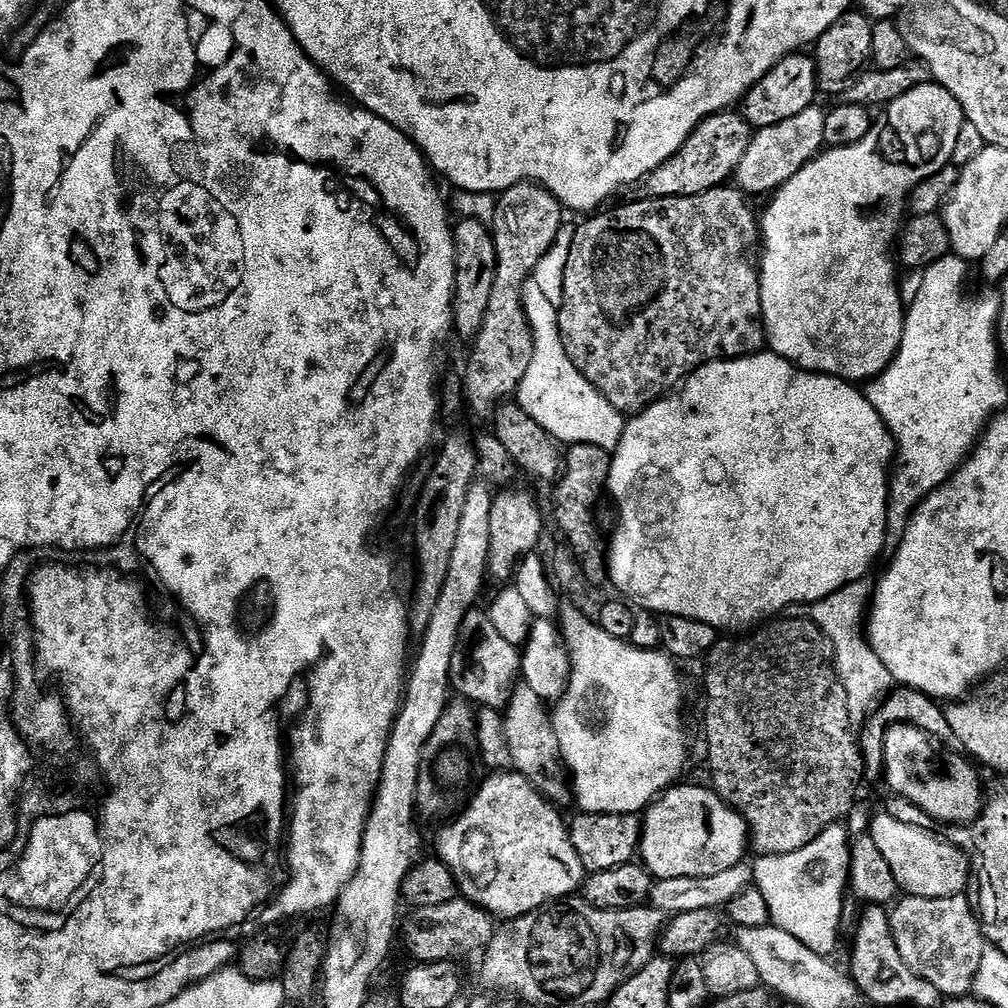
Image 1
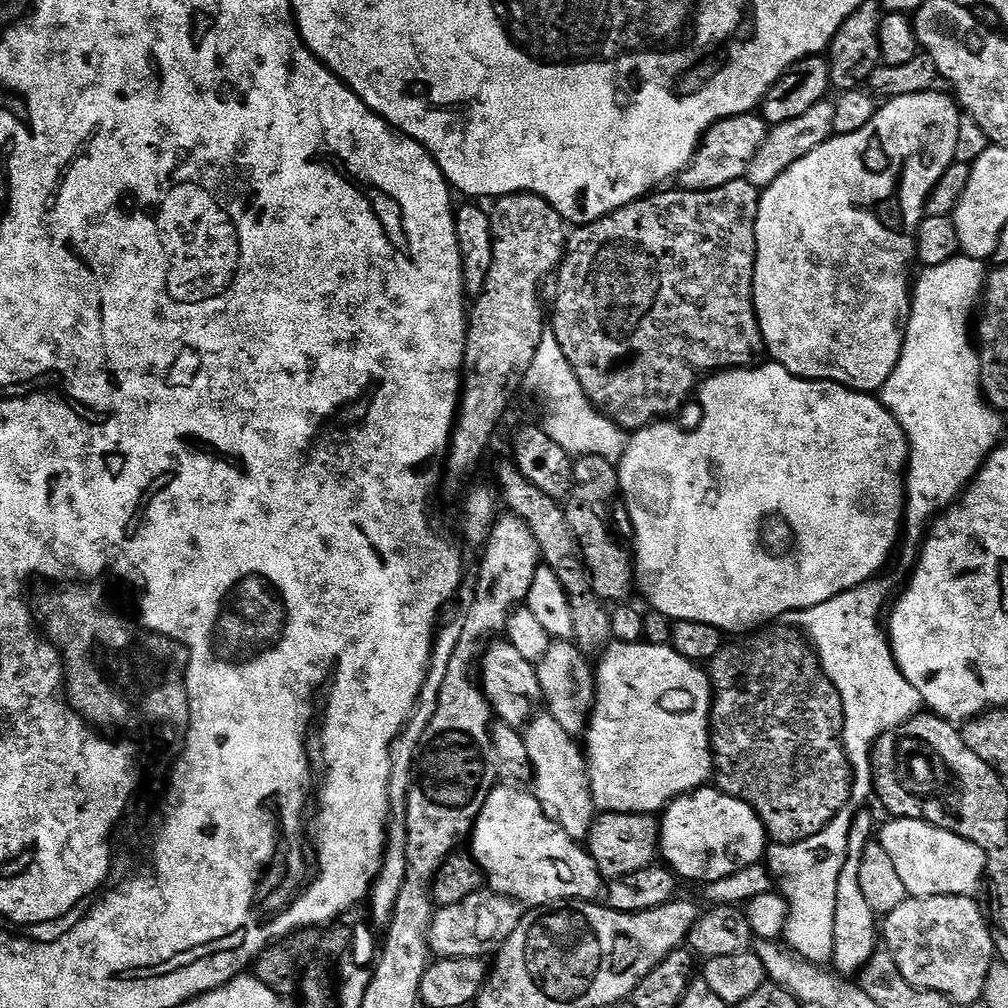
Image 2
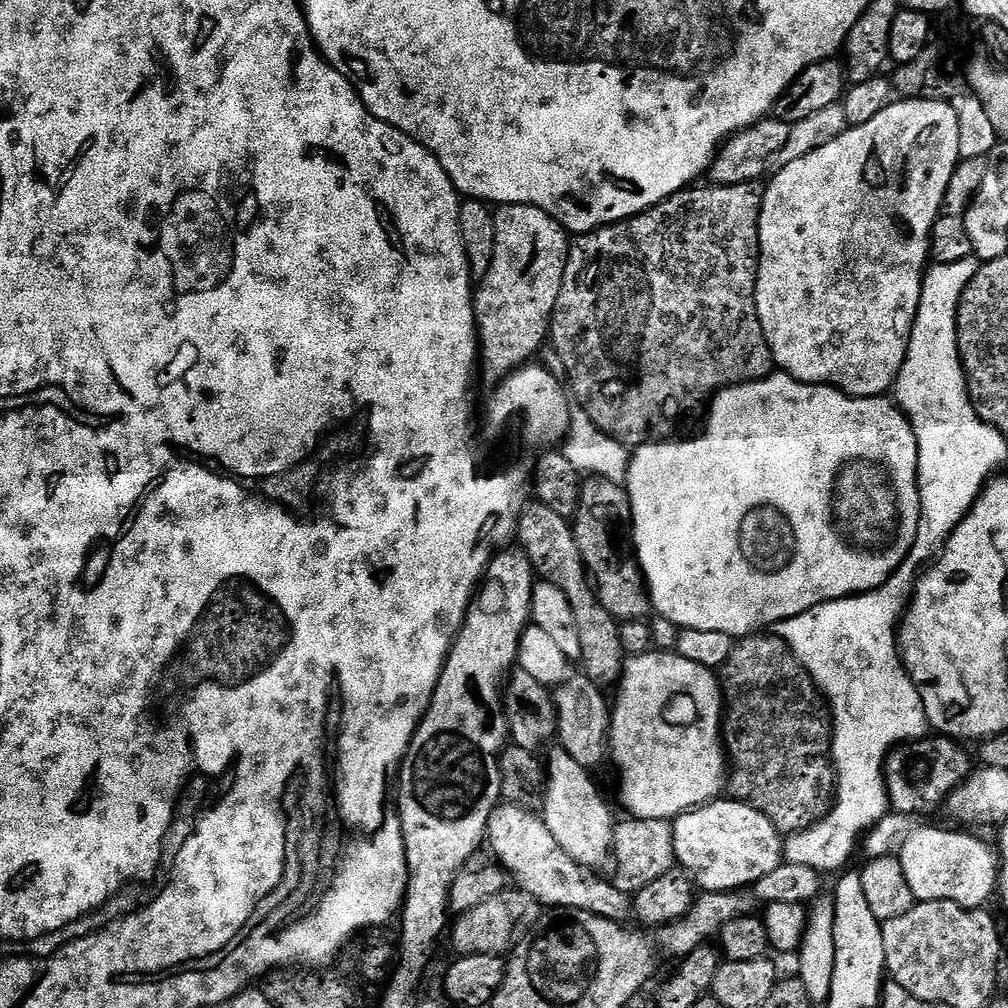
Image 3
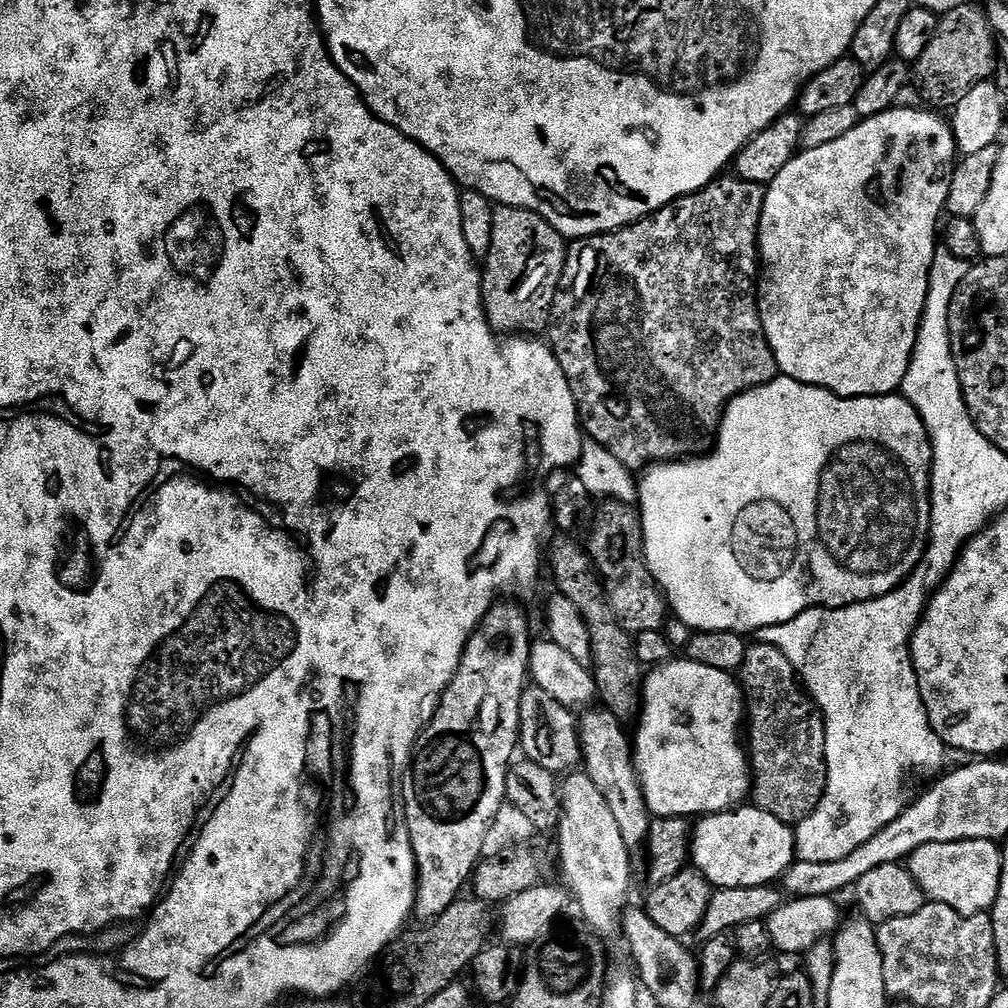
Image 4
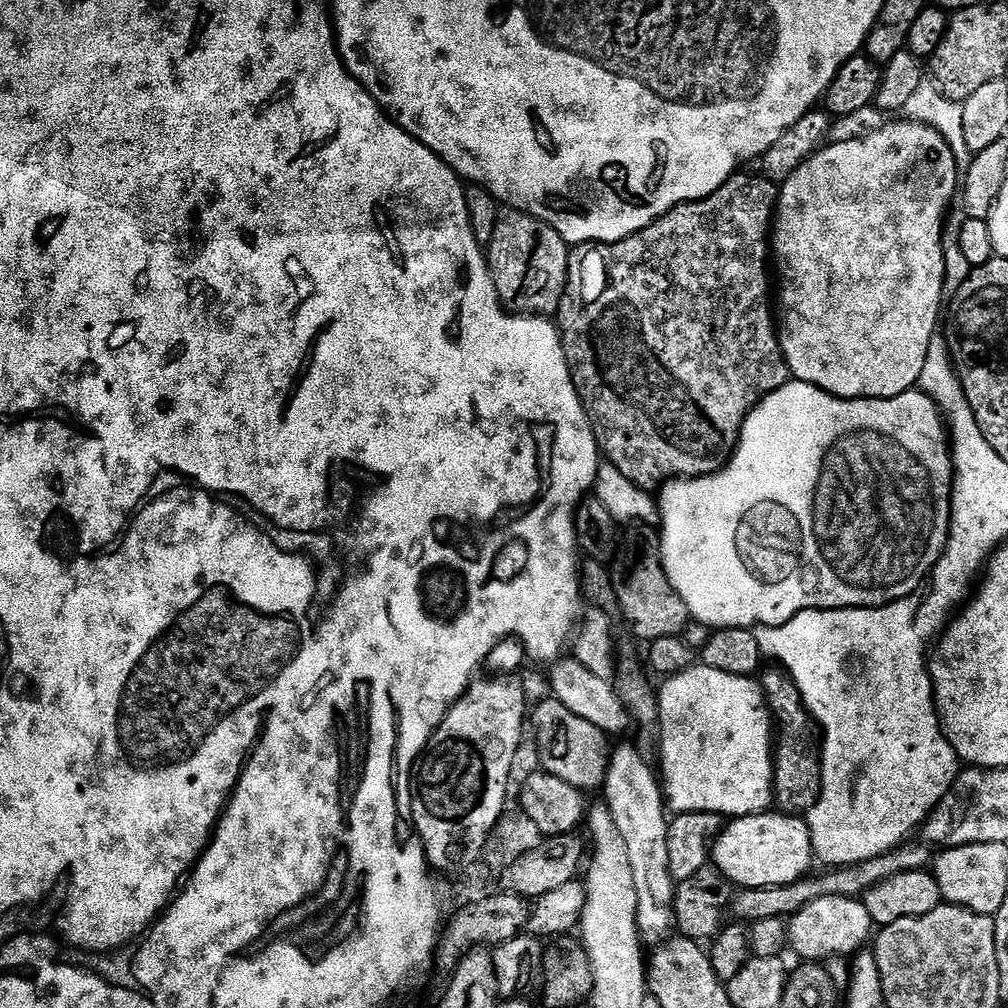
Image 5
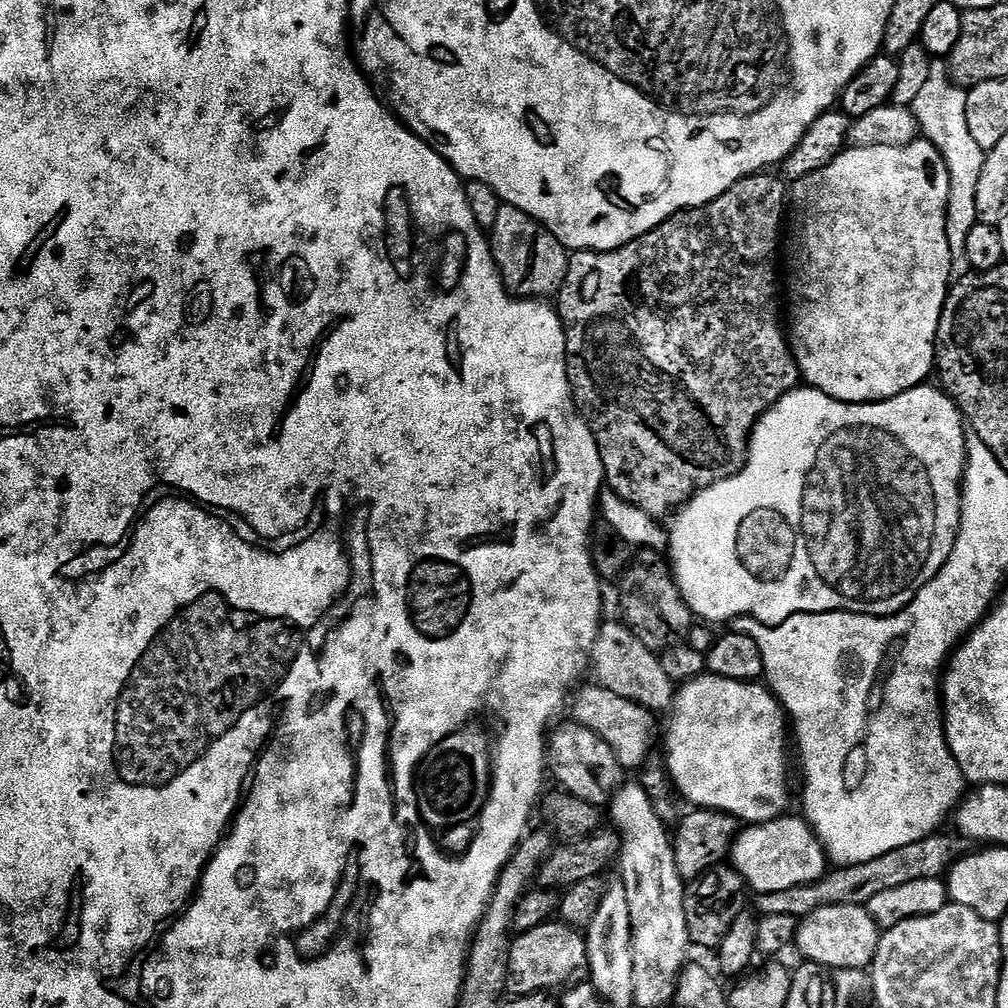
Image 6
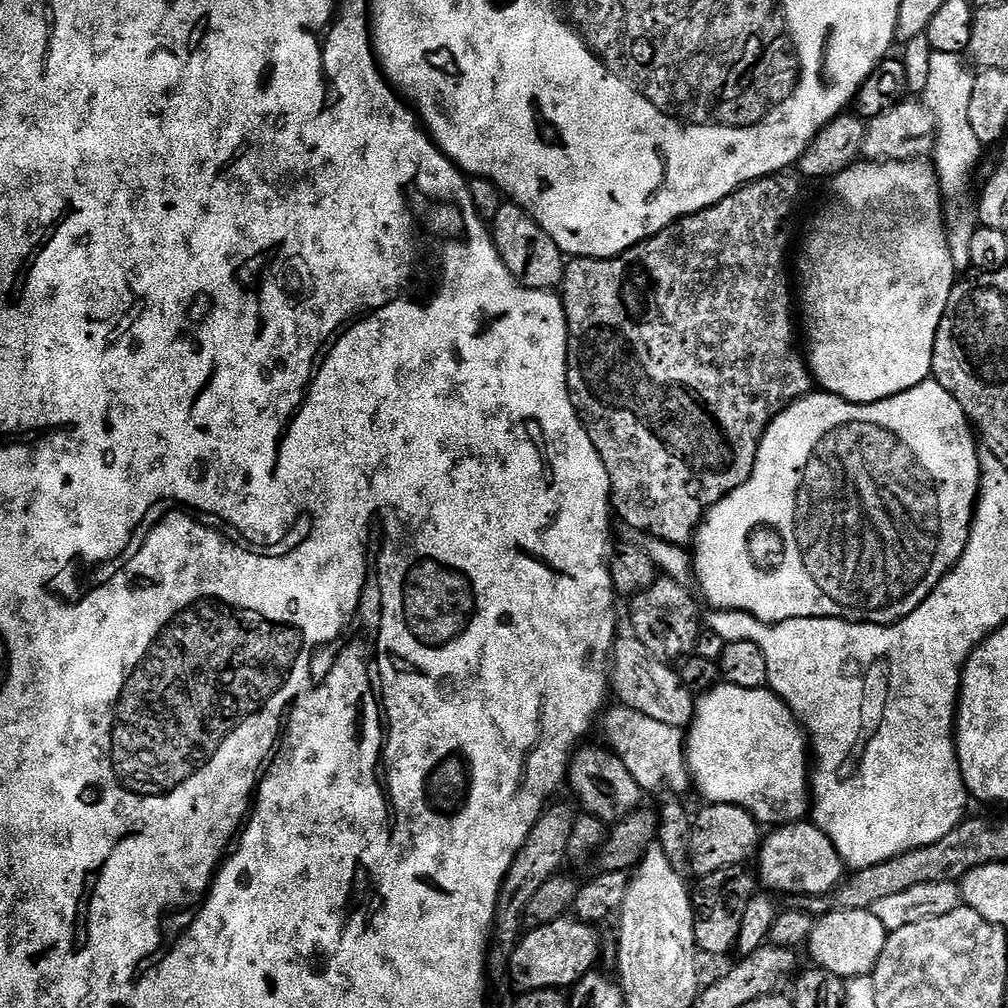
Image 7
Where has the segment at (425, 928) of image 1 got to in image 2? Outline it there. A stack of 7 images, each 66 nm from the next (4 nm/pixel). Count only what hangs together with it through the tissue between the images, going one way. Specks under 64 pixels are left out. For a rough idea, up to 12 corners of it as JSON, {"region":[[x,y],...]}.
{"region":[[484,890],[433,915],[431,951],[491,957],[517,935],[521,905]]}

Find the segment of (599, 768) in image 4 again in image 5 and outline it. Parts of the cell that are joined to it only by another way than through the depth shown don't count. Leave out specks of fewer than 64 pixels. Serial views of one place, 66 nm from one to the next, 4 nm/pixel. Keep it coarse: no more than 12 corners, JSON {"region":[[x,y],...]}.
{"region":[[633,743],[611,751],[602,795],[622,837],[636,925],[674,926],[661,783]]}

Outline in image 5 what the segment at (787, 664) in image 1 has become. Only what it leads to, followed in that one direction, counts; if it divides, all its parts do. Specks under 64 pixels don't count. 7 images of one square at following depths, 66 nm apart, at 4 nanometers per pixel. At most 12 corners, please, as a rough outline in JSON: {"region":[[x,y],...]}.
{"region":[[783,670],[762,691],[778,725],[774,804],[820,799],[818,728]]}

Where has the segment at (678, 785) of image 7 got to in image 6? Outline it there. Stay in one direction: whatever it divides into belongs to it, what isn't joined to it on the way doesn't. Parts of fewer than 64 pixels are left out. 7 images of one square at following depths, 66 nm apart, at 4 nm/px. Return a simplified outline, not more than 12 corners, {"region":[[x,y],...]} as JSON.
{"region":[[599,686],[580,692],[575,723],[625,770],[652,752],[657,717]]}

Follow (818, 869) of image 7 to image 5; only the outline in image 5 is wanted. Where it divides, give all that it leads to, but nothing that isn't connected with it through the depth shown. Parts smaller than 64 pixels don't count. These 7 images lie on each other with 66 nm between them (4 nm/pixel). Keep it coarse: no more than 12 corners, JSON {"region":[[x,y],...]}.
{"region":[[729,819],[710,860],[737,889],[813,871],[807,819]]}

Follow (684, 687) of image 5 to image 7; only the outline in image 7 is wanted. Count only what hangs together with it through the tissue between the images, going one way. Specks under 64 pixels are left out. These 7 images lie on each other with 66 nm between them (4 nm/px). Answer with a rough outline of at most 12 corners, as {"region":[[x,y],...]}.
{"region":[[723,682],[686,732],[705,801],[810,812],[810,744],[767,687]]}

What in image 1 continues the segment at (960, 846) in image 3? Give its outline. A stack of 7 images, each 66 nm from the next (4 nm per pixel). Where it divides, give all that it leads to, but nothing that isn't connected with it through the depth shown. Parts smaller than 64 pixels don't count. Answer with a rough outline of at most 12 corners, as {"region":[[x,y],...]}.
{"region":[[887,814],[870,835],[909,896],[970,884],[967,856],[935,831]]}

